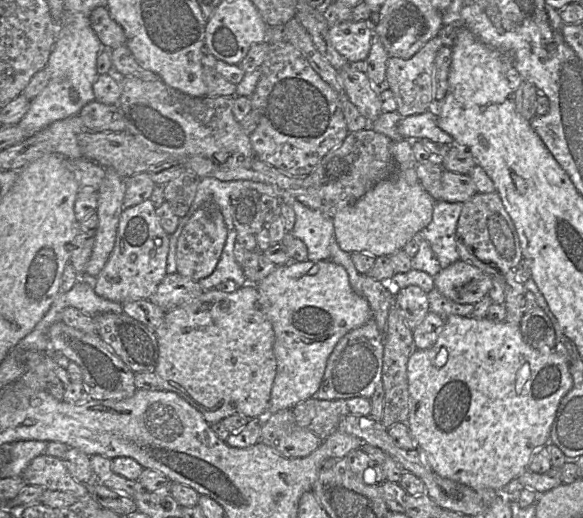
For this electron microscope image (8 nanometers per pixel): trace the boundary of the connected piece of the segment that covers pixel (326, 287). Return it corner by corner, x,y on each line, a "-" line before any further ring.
329,259
292,261
278,265
256,285
259,294
257,307
270,321
275,335
273,351
277,360
277,371
267,409
267,414
274,414
310,399
320,387
327,360
338,341
349,331
364,325
373,315
367,299
351,288
346,269

